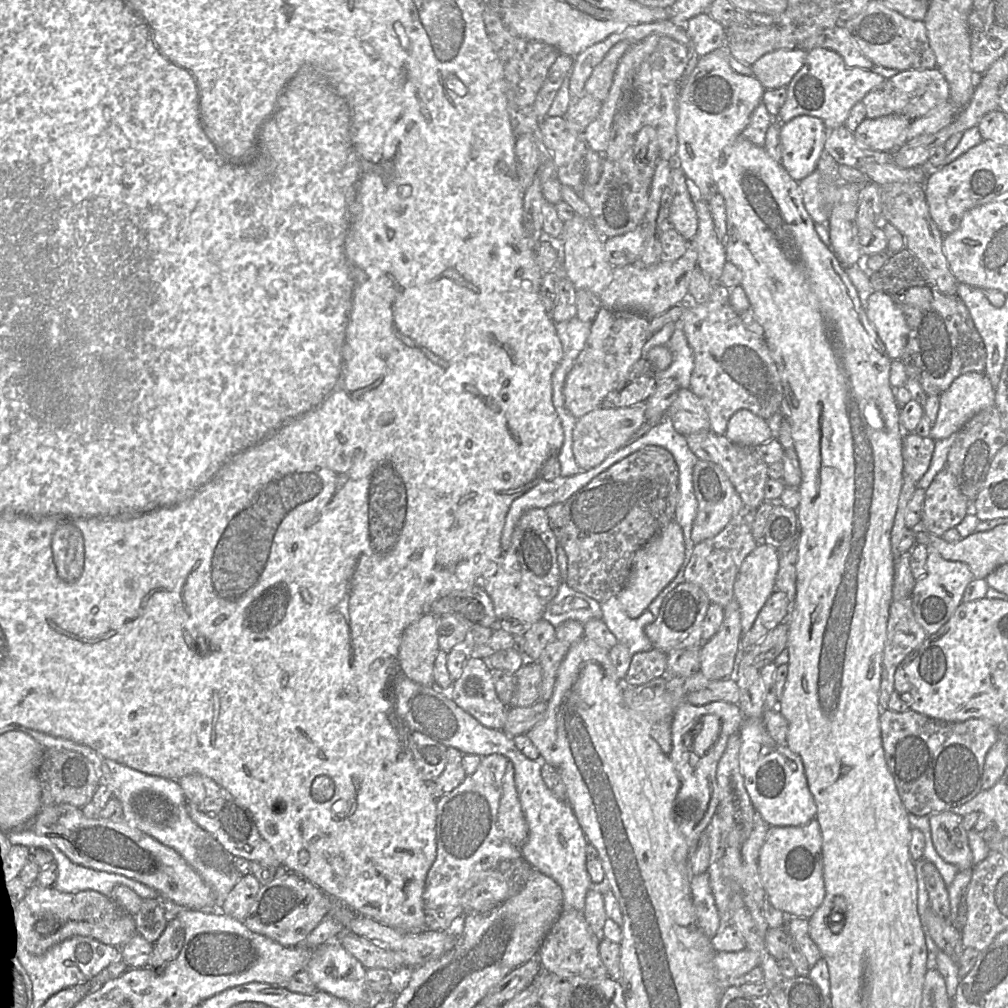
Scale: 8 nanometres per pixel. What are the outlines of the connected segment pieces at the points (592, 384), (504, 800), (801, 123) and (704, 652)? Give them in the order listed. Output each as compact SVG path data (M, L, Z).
M601 308L563 388L566 406L576 419L601 407L607 396L625 383L632 366L642 357L643 347L651 335L649 323L650 319L638 312Z
M508 760L502 781L502 794L498 808L497 824L506 840L520 848L528 837L528 826L524 818L514 781L514 767Z
M810 115L797 116L781 124L782 166L800 182L816 170L827 129L820 118Z
M736 599L723 608L724 618L718 632L700 647L700 672L710 681L735 675L735 666L741 649L741 616Z

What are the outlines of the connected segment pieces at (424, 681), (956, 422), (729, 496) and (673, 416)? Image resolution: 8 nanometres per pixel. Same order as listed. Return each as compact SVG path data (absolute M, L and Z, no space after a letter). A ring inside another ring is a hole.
M425 613L412 622L403 632L398 652L399 671L423 686L434 686L434 662L439 652L438 620L440 617Z
M970 372L957 377L949 388L940 395L940 407L930 437L937 441L948 438L965 425L979 411L995 405L995 389L983 373Z
M698 459L692 475L698 512L692 526L692 542L696 545L721 532L744 505L724 470L713 462Z
M687 388L679 389L665 416L670 418L675 430L683 436L710 430L706 410L698 397Z

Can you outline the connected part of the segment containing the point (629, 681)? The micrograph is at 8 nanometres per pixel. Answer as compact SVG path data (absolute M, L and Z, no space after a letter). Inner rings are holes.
M656 648L632 656L625 676L625 686L638 686L662 677L667 673L667 654Z

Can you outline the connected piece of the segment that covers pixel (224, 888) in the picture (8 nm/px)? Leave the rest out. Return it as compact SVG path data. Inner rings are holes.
M75 742L75 750L66 750L74 751L83 755L93 764L98 776L98 781L108 786L110 790L112 790L113 796L120 801L123 811L122 817L127 822L135 826L140 831L153 837L163 845L169 846L177 851L186 860L186 862L199 873L204 882L211 888L215 897L215 908L214 910L211 910L211 912L219 911L217 909L218 905L223 903L229 892L242 877L244 874L244 862L247 862L248 860L236 859L236 868L230 871L218 869L204 860L203 851L207 845L215 842L215 838L191 819L188 812L188 801L178 782L176 780L145 774L116 761L106 759L98 754L94 749L84 744Z

